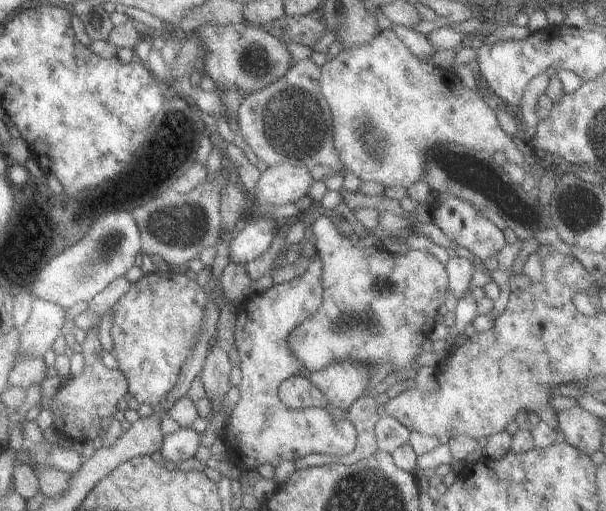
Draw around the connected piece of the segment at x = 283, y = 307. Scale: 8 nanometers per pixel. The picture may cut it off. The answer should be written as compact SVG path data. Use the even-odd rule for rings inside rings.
M319 256L311 261L311 265L307 267L305 273L290 282L283 282L272 285L263 293L252 294L245 300L245 303L238 308L236 315L237 321L243 319L241 327L235 326L234 329L234 347L239 352L240 363L239 380L235 384L239 388L239 401L232 407L229 423L224 429L223 439L227 441L227 447L231 447L229 453L237 453L239 451L239 459L243 459L245 469L257 469L257 465L273 465L277 467L281 462L295 461L310 453L326 453L332 456L344 456L351 453L355 449L355 440L357 433L353 424L344 419L343 415L346 410L351 407L355 399L361 397L365 389L370 389L369 381L373 377L375 370L371 365L357 363L341 363L333 361L333 363L319 369L319 371L309 371L289 349L287 345L287 337L289 333L301 325L305 319L309 319L323 301L322 287L322 261ZM293 376L307 377L315 387L321 390L321 393L327 397L327 401L332 404L332 412L321 408L307 409L289 409L279 400L279 385Z

